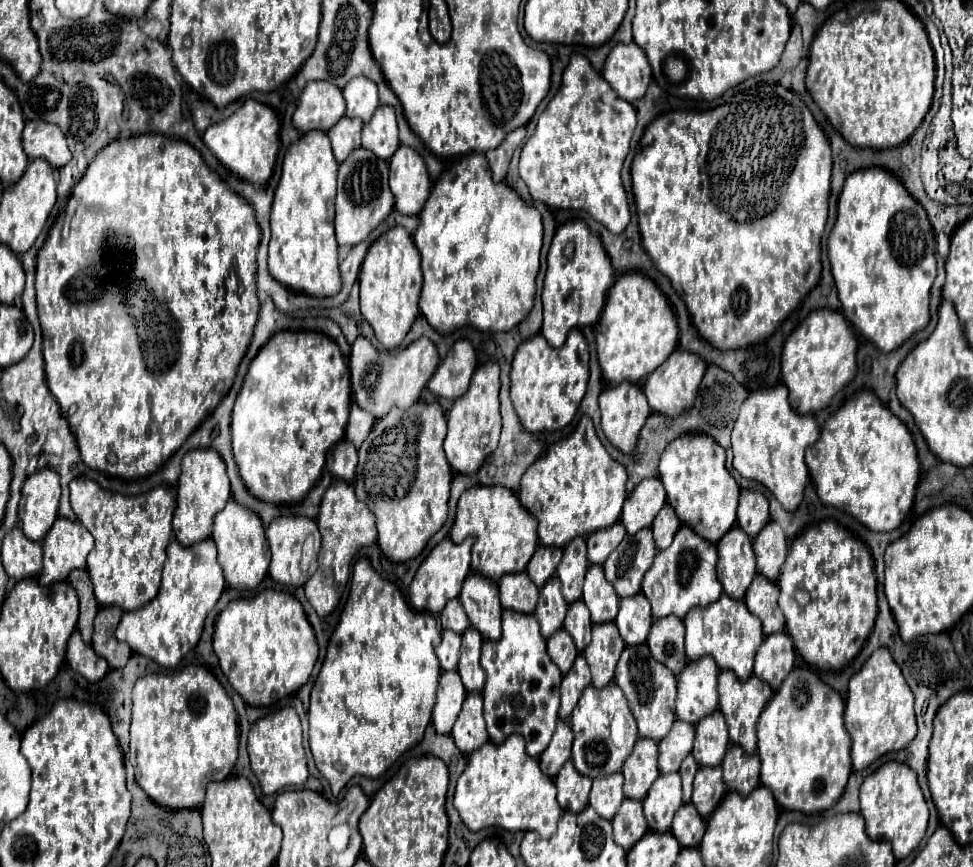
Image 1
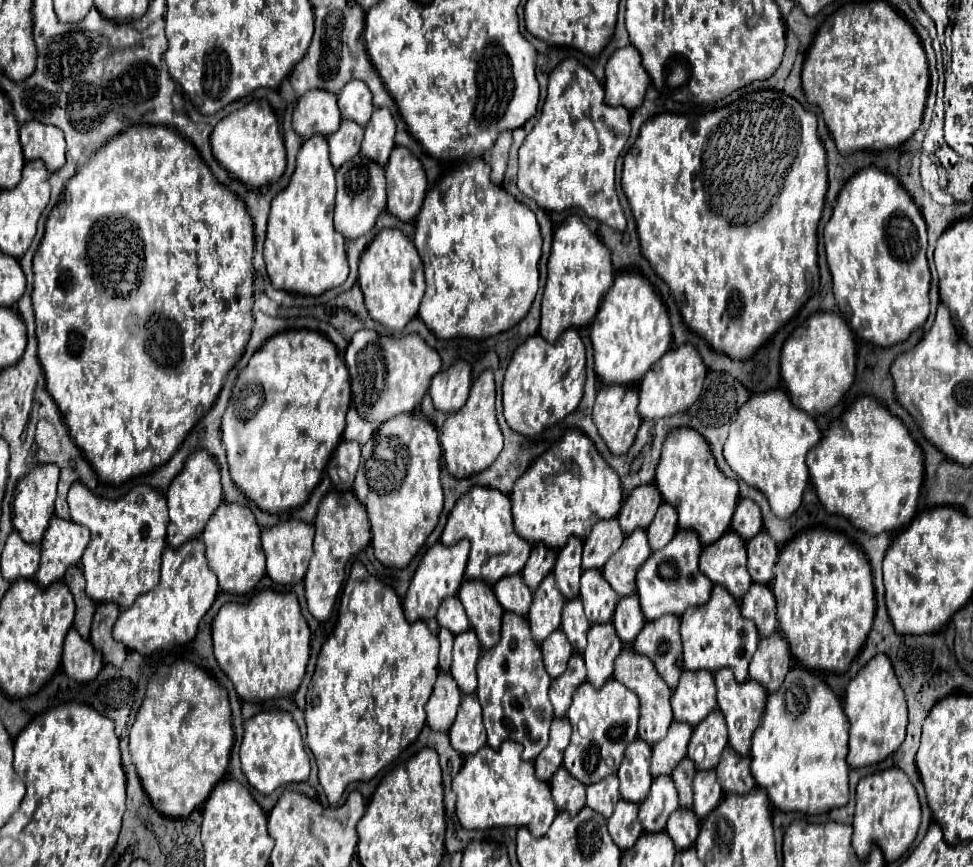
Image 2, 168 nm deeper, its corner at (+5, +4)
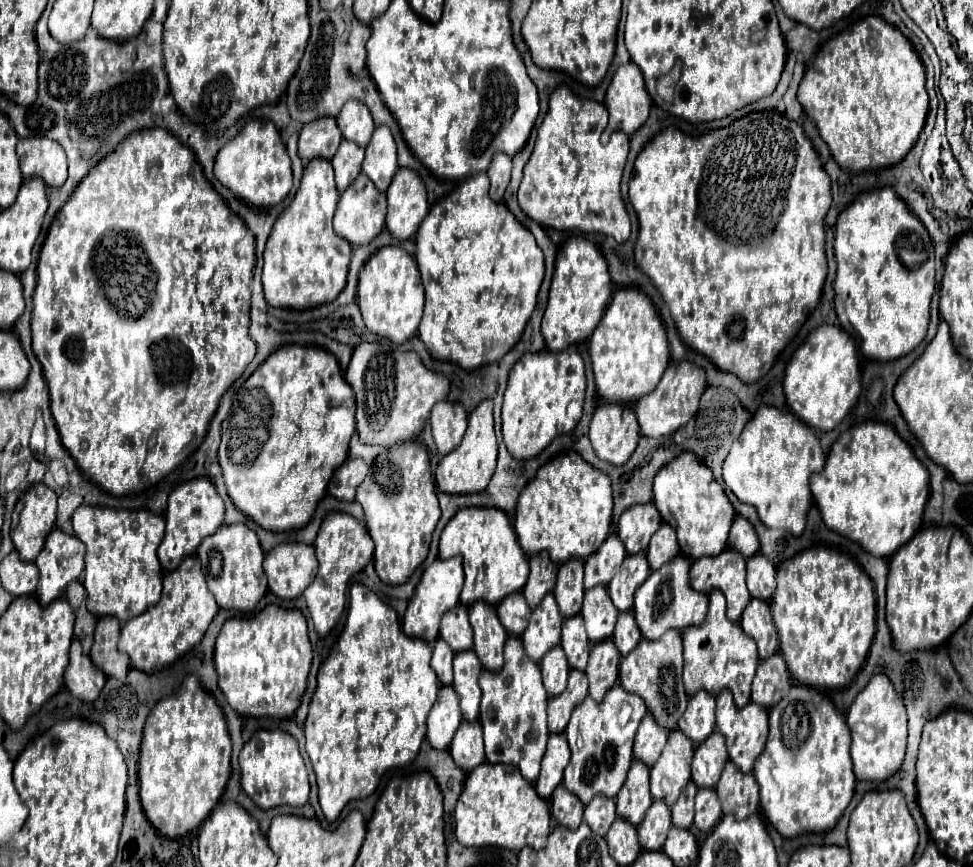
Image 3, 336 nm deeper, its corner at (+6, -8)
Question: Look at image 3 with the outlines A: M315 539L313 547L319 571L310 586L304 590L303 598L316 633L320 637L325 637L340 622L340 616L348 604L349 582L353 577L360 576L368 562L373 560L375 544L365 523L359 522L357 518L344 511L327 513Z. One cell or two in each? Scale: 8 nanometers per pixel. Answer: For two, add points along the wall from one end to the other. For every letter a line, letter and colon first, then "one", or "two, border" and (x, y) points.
A: one

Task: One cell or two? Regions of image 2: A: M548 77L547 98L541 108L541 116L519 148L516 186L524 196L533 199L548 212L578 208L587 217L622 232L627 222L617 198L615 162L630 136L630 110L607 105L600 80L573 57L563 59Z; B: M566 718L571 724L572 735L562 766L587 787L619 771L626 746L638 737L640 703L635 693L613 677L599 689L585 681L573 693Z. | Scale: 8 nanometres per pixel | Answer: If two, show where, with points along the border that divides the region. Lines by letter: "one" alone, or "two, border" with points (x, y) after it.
A: one
B: one

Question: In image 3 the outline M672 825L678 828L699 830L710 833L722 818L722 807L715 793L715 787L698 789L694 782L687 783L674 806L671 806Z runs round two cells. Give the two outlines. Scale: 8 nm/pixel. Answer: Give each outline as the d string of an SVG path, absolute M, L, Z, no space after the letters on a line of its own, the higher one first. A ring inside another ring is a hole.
M694 782L687 783L674 806L671 806L672 825L692 829L695 815L695 796L698 788Z
M715 787L700 788L695 796L693 827L700 832L710 833L722 818L722 807Z

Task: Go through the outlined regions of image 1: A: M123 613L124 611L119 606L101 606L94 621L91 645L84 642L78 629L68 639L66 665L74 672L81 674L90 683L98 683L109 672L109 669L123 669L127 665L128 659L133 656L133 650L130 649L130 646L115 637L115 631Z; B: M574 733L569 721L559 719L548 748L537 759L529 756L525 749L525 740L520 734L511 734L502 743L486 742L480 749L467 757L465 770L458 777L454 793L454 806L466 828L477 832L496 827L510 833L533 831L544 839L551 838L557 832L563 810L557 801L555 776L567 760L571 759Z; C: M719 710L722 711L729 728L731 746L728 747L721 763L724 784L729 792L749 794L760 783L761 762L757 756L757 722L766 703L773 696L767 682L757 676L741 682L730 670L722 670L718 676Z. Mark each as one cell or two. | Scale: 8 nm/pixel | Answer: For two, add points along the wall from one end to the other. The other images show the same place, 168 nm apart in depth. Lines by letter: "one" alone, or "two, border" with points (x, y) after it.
A: two, border (91, 644), (91, 648), (106, 662), (109, 668)
B: two, border (537, 759), (539, 768), (553, 780)
C: two, border (731, 743), (738, 745), (747, 753), (756, 753)

